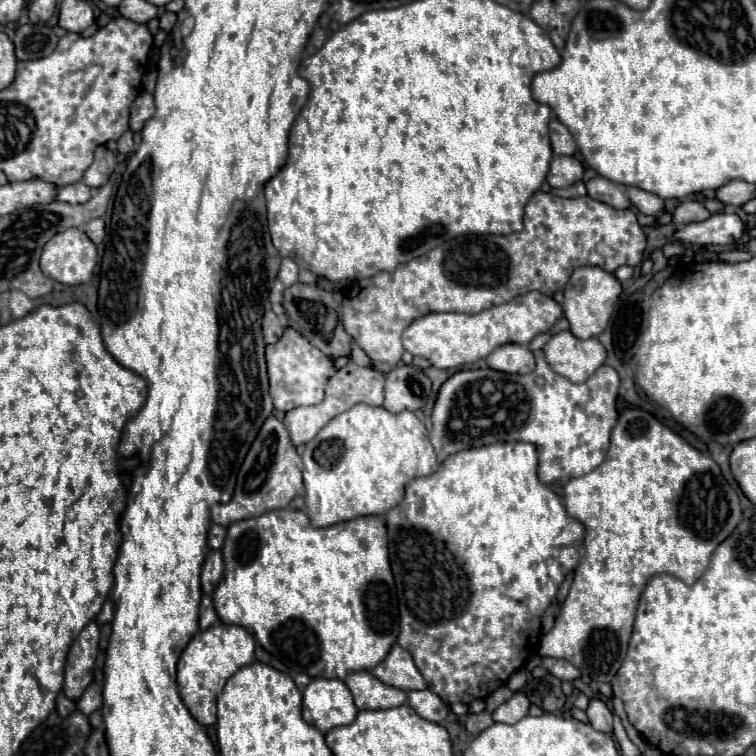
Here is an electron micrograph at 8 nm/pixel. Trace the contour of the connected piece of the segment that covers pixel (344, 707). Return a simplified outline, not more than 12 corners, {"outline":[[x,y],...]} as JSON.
{"outline":[[342,679],[304,689],[304,721],[326,733],[358,709]]}

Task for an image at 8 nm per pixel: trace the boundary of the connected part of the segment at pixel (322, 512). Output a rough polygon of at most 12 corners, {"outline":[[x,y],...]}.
{"outline":[[354,405],[302,453],[306,515],[384,515],[438,469],[412,413]]}

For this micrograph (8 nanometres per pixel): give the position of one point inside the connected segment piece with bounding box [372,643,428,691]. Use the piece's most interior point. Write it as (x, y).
(398, 669)

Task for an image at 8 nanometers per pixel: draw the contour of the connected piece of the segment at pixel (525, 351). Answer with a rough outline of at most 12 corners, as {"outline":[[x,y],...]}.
{"outline":[[514,343],[496,347],[486,365],[502,373],[532,373],[532,351]]}

